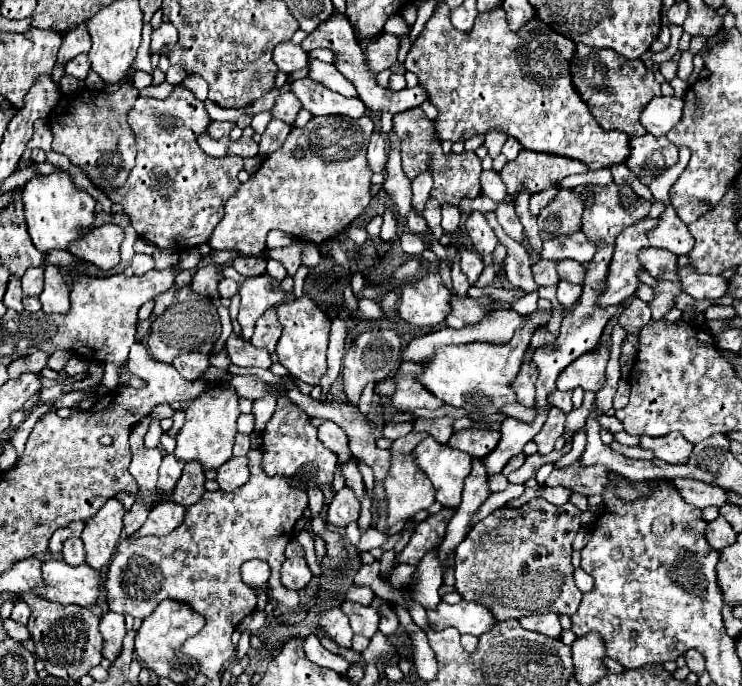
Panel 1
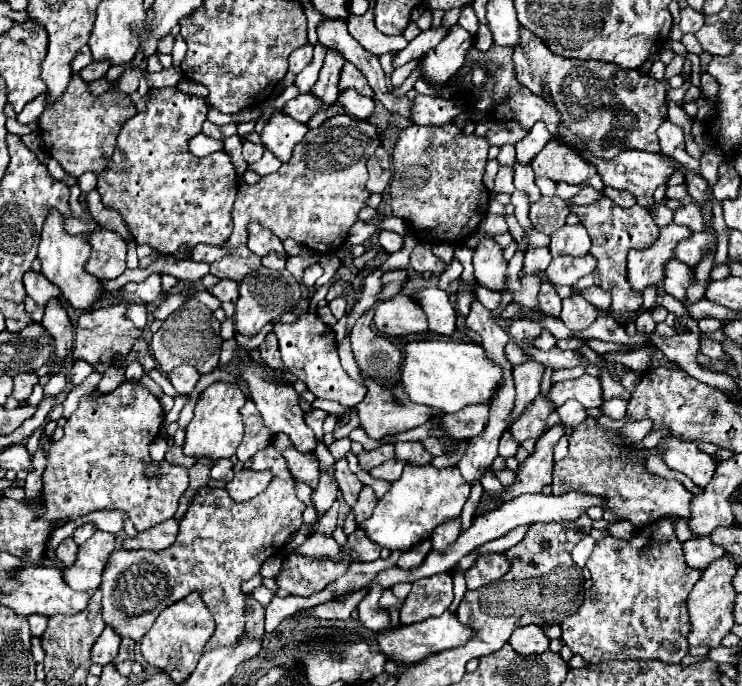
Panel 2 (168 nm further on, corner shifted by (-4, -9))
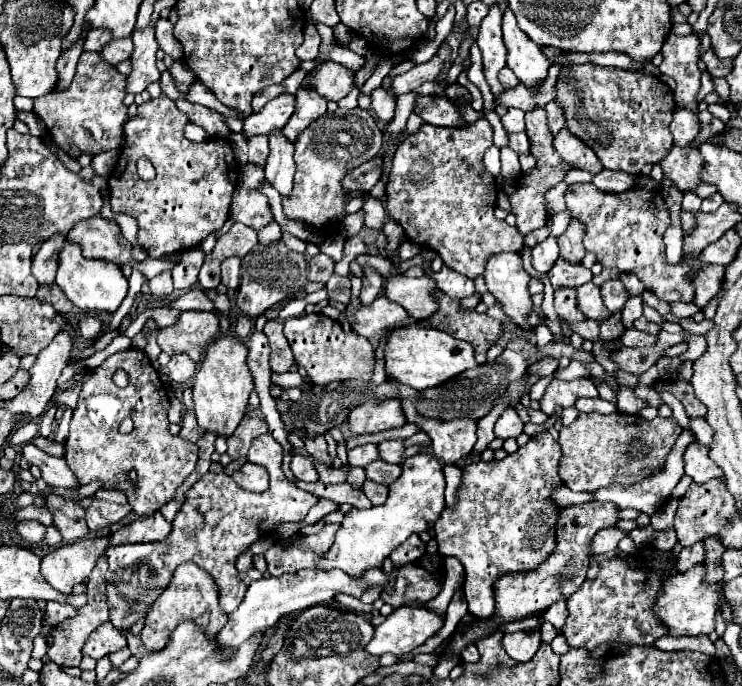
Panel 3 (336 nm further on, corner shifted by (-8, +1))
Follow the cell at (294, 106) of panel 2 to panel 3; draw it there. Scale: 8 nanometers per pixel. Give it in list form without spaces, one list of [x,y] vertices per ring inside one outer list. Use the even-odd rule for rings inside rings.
[[[282,94],[270,100],[260,112],[254,112],[244,120],[244,136],[268,136],[276,130],[282,130],[294,112],[294,102],[296,98],[292,94]]]

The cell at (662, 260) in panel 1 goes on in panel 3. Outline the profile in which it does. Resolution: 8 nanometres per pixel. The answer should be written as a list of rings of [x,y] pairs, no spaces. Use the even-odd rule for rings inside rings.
[[[710,264],[710,266],[704,266],[700,268],[694,278],[692,278],[692,284],[696,286],[696,296],[694,296],[694,304],[704,308],[720,290],[720,284],[722,284],[722,278],[724,278],[724,268],[716,266],[716,264]]]

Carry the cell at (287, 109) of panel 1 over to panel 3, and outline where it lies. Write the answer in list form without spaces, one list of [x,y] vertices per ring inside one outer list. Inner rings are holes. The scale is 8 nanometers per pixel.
[[[282,130],[268,136],[270,138],[270,154],[266,162],[266,180],[280,192],[280,196],[290,196],[292,178],[294,178],[294,144],[290,144]]]

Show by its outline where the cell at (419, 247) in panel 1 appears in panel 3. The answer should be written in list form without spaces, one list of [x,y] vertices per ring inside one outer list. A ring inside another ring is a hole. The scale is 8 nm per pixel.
[[[362,194],[364,198],[364,206],[362,206],[362,212],[364,212],[364,224],[368,228],[374,228],[374,230],[380,230],[386,222],[386,210],[382,206],[382,202],[370,194]]]

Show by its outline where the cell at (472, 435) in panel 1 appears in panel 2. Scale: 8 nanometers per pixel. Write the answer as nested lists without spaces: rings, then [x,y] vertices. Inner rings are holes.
[[[506,430],[506,432],[502,434],[502,438],[500,438],[500,446],[498,446],[498,452],[500,452],[500,456],[506,460],[506,458],[514,456],[514,454],[516,454],[516,450],[518,450],[518,444],[514,442],[512,434]]]

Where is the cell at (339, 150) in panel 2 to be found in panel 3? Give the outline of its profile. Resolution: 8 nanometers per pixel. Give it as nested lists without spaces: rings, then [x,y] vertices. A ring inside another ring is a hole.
[[[338,108],[334,114],[316,120],[296,140],[296,182],[292,194],[282,200],[284,214],[314,228],[322,228],[324,224],[342,216],[346,206],[346,192],[340,184],[342,178],[354,166],[372,160],[380,152],[380,146],[382,132],[376,126],[374,116],[366,110]]]

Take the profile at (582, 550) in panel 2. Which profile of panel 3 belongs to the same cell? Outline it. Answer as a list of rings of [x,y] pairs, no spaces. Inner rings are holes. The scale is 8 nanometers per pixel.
[[[620,528],[600,530],[600,532],[594,536],[594,542],[592,542],[594,554],[604,554],[604,552],[608,552],[608,550],[614,550],[624,536],[626,536],[626,532],[622,532]]]

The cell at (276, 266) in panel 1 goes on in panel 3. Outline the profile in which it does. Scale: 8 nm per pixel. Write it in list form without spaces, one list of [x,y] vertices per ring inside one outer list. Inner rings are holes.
[[[273,221],[266,227],[257,231],[259,243],[263,246],[270,246],[272,242],[280,240],[282,238],[282,232],[280,232],[280,226],[277,222]]]

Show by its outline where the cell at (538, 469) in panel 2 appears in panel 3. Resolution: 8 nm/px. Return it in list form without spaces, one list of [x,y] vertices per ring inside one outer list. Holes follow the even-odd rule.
[[[540,432],[530,438],[528,444],[520,446],[514,454],[508,454],[504,460],[482,462],[474,460],[464,466],[464,484],[460,484],[460,500],[456,508],[444,508],[440,520],[436,520],[436,542],[442,556],[456,556],[466,570],[464,596],[468,602],[468,612],[480,620],[494,618],[494,582],[508,572],[530,572],[536,570],[546,556],[556,548],[556,522],[560,506],[554,504],[552,492],[562,486],[558,466],[562,458],[562,448],[548,432]]]

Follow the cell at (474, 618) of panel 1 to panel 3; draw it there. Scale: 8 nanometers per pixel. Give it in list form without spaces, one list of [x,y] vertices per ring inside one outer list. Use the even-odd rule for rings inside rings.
[[[398,608],[374,628],[374,638],[368,642],[368,654],[408,654],[434,636],[442,626],[444,618],[428,612],[426,608]]]

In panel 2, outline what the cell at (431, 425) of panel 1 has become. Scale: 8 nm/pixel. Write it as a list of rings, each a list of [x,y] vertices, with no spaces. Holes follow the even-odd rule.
[[[398,442],[396,458],[406,460],[410,464],[430,464],[434,456],[424,448],[422,442]]]

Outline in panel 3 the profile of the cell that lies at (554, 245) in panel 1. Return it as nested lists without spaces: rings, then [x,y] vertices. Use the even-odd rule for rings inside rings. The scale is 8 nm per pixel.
[[[558,258],[552,270],[548,272],[550,282],[556,288],[578,288],[592,280],[592,272],[582,264],[570,264],[564,258]]]

